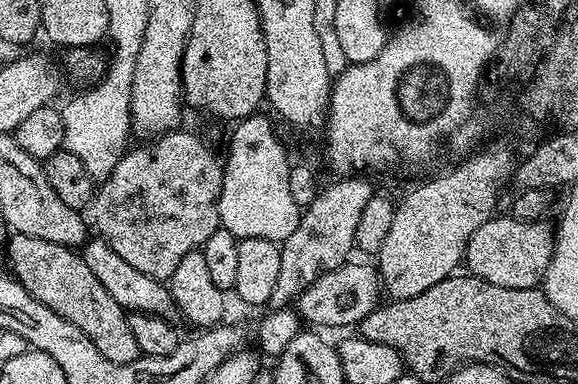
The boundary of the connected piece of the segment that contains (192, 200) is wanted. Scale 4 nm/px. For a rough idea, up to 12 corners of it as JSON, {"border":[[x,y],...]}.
{"border":[[195,133],[130,147],[91,205],[162,282],[221,227],[222,161]]}

